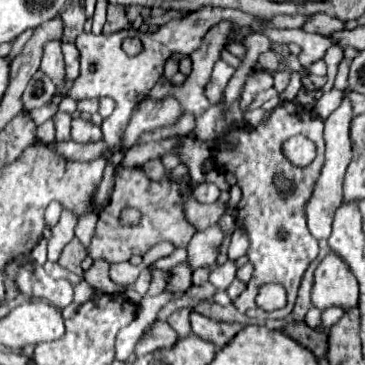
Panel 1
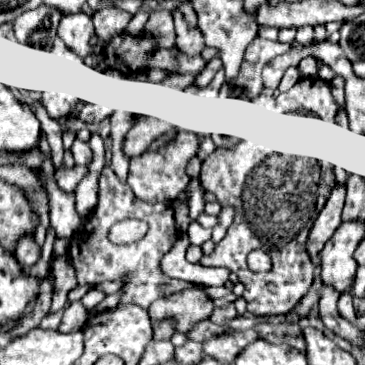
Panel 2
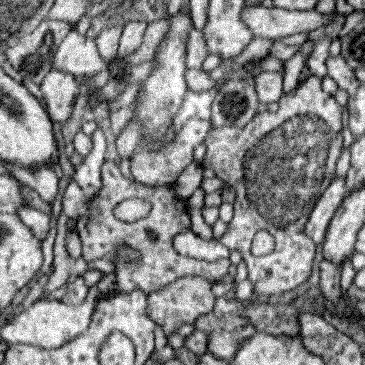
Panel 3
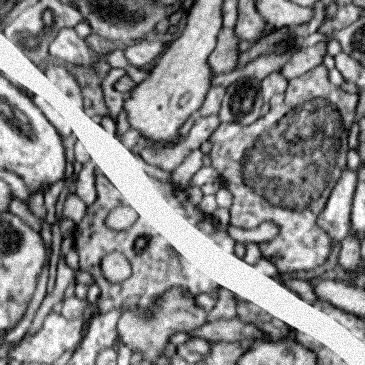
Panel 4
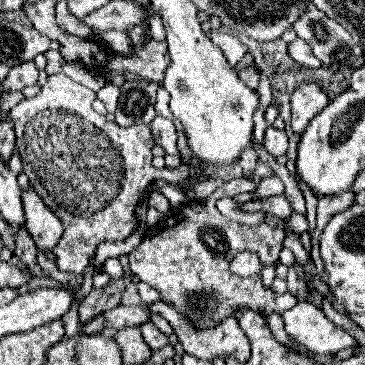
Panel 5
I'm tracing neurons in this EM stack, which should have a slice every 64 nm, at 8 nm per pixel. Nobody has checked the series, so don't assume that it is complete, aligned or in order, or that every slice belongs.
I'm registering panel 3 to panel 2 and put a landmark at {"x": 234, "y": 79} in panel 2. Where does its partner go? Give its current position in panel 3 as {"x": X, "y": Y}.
{"x": 230, "y": 93}

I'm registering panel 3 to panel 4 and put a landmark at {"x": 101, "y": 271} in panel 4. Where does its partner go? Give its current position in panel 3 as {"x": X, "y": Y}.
{"x": 111, "y": 260}

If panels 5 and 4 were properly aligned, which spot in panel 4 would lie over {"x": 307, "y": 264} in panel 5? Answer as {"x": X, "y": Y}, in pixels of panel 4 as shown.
{"x": 57, "y": 270}

